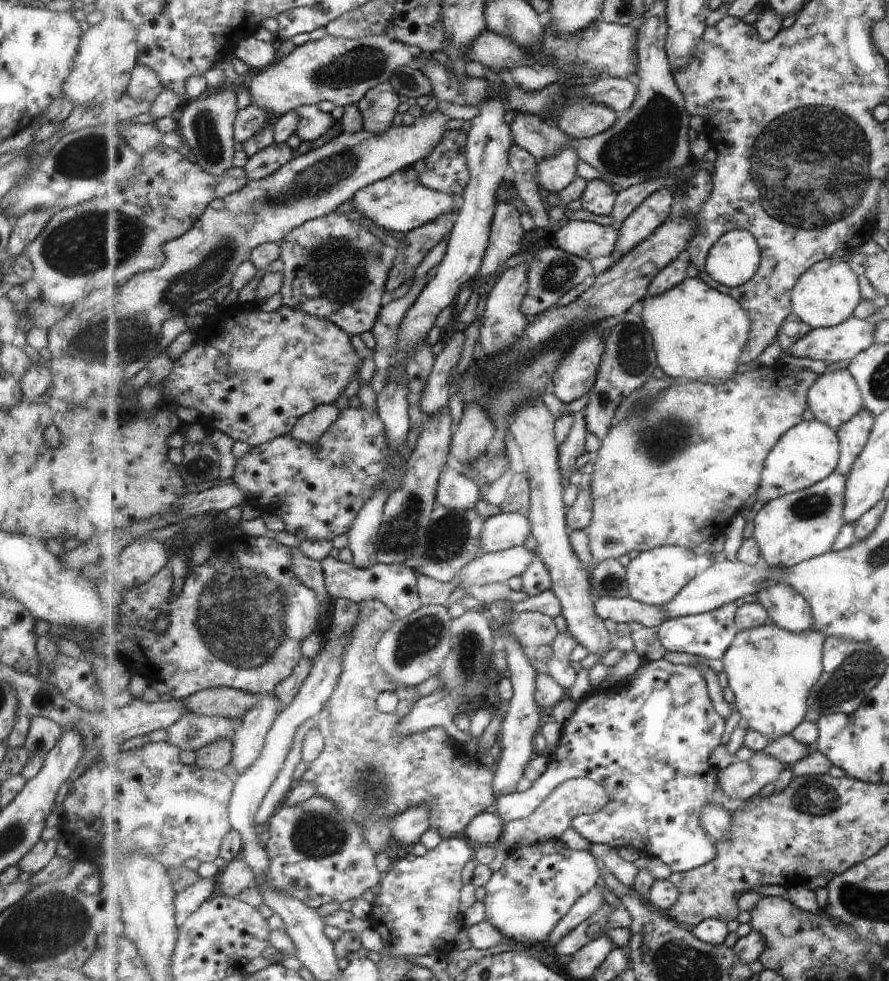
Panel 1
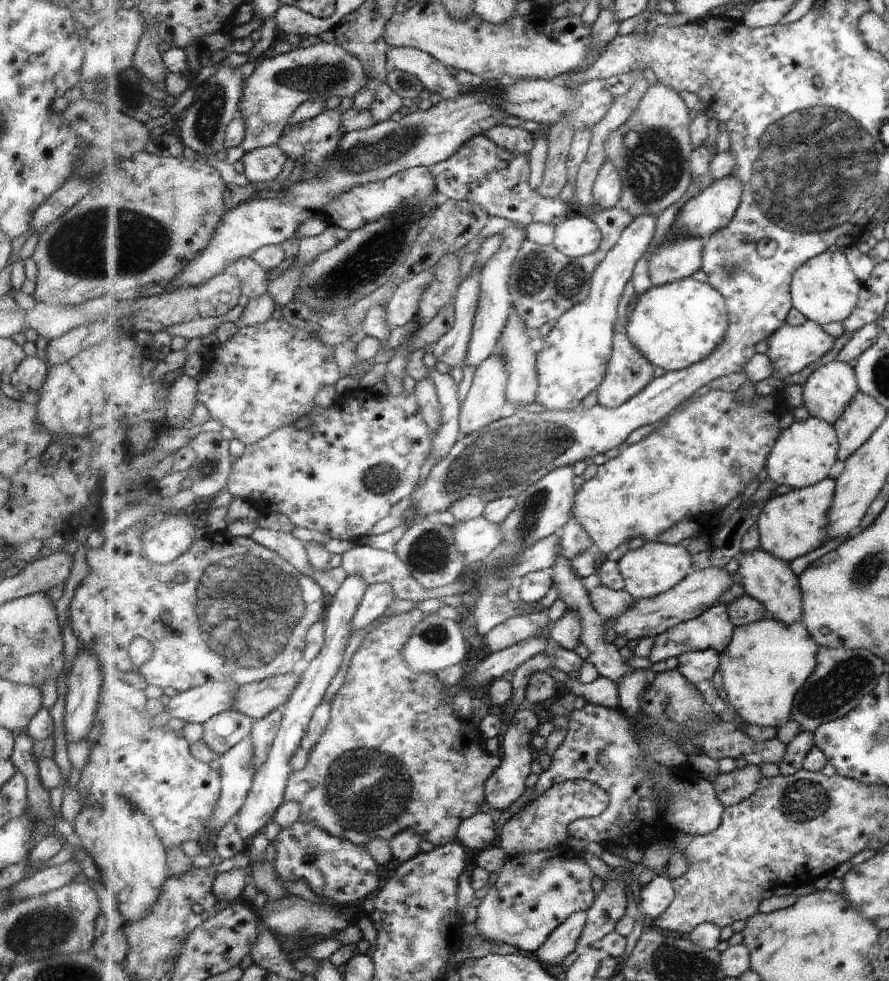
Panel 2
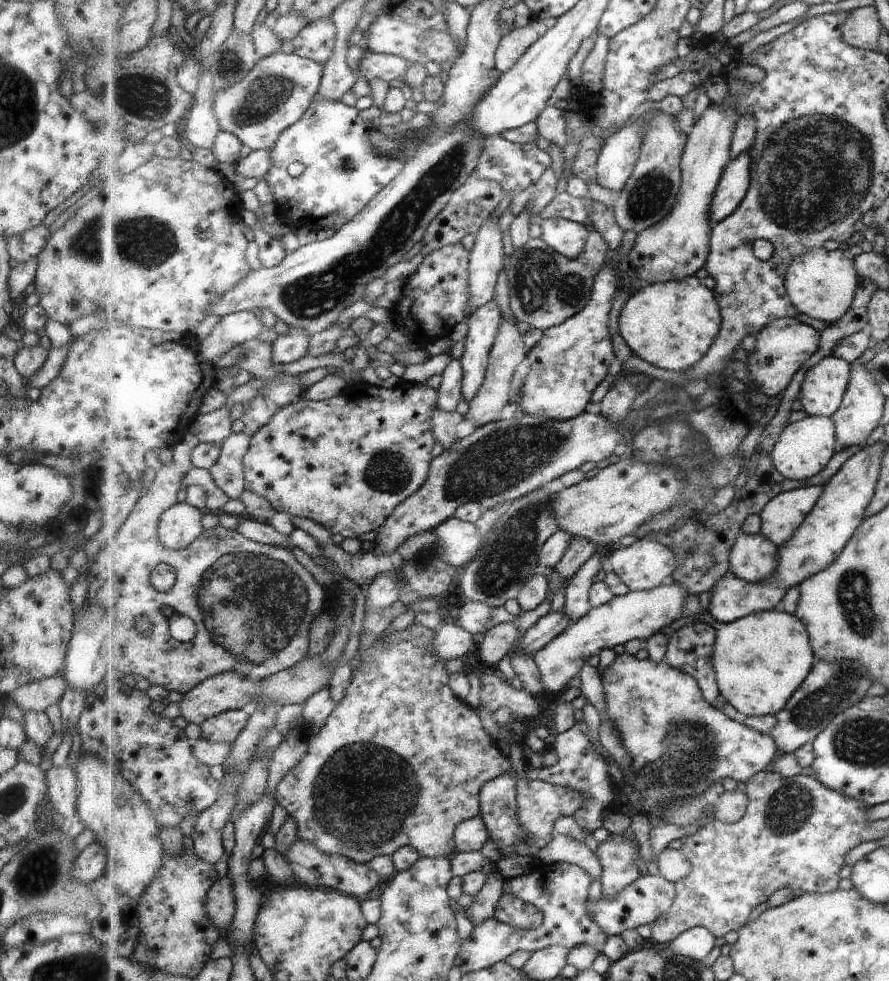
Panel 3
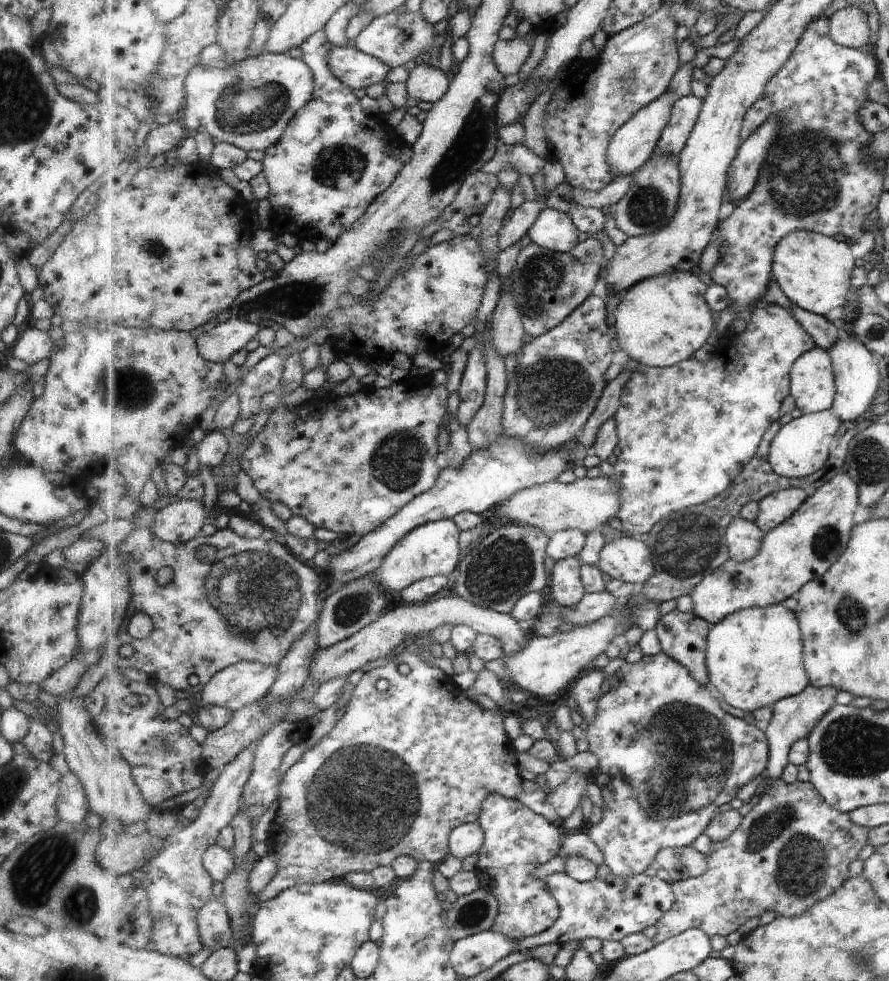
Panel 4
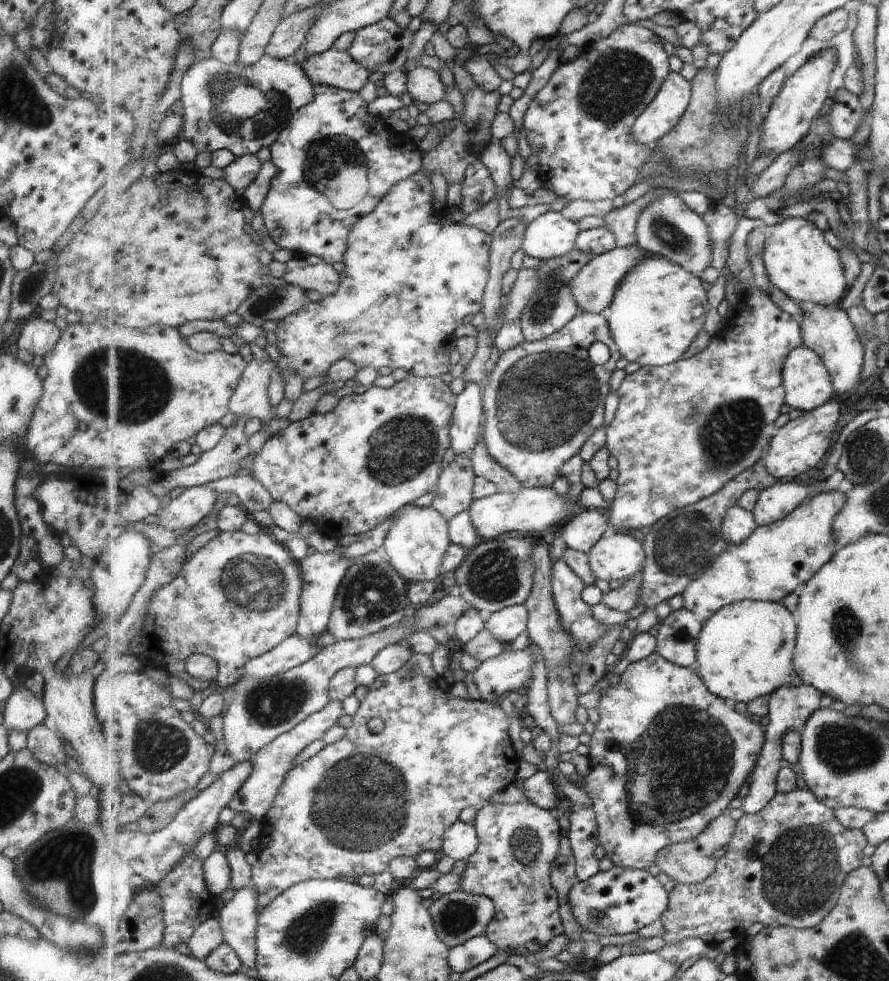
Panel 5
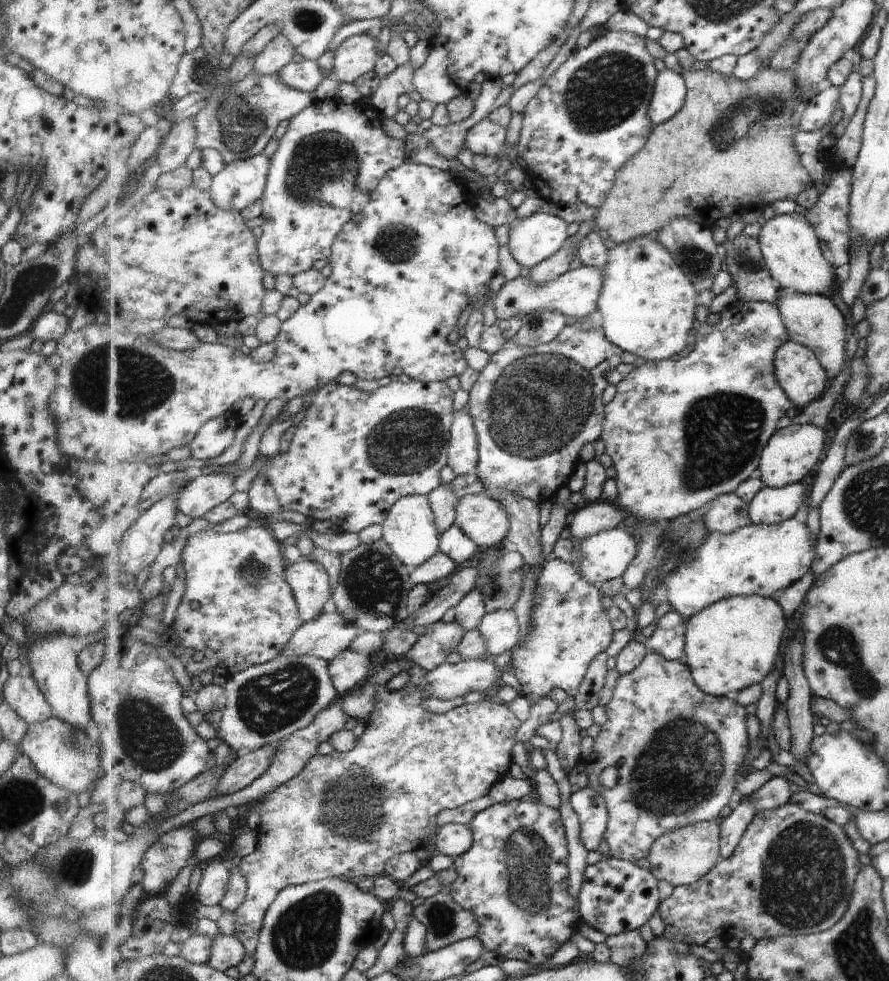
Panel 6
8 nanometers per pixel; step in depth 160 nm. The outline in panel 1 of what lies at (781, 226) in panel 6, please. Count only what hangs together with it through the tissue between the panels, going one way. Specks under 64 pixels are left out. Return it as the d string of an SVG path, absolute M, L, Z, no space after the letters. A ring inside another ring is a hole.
M826 258L816 262L799 278L792 294L792 302L796 318L807 323L811 328L834 327L853 317L857 306L861 304L859 280L847 261Z

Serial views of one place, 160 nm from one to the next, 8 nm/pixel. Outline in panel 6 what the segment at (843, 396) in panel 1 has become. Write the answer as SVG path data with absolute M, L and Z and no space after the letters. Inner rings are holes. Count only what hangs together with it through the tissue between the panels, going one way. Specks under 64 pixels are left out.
M791 340L775 351L774 371L798 409L821 398L831 381L815 352L804 343Z

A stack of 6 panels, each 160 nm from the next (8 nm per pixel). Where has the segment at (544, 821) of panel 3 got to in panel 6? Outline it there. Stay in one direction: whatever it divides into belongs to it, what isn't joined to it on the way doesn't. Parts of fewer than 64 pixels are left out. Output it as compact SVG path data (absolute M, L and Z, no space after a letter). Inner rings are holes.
M397 659L389 660L387 666L383 666L383 670L375 672L373 680L380 684L379 696L376 700L375 712L371 715L363 734L358 738L357 746L352 751L334 750L326 755L317 755L313 757L307 766L291 780L280 784L275 790L272 790L263 801L257 802L255 806L250 808L250 812L255 812L260 816L260 824L257 826L258 845L254 853L249 856L242 857L240 863L240 871L244 873L248 882L243 904L236 910L236 925L239 934L237 938L244 943L247 955L255 955L258 947L258 938L264 925L264 918L269 907L276 900L277 895L291 885L304 885L314 883L323 879L332 879L339 877L340 879L359 881L366 877L379 877L386 873L388 860L407 851L418 851L424 844L427 844L433 836L437 837L439 826L437 824L437 815L442 810L453 810L467 804L468 802L477 800L478 798L487 797L492 786L506 776L513 763L513 746L517 742L517 730L523 724L513 712L507 707L507 704L500 702L494 698L483 697L477 703L463 704L451 709L446 713L432 713L421 707L420 693L416 690L416 686L422 682L422 674L425 672L422 668L415 667L409 663ZM409 672L409 684L400 689L389 688L389 682L397 676L398 673Z

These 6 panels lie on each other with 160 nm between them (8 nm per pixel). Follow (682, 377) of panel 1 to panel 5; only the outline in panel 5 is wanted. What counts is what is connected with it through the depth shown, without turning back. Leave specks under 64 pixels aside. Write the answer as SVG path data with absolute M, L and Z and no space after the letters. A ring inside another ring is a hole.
M648 254L627 272L613 302L603 313L622 356L631 362L665 366L683 358L711 310L707 291L700 278L665 257Z

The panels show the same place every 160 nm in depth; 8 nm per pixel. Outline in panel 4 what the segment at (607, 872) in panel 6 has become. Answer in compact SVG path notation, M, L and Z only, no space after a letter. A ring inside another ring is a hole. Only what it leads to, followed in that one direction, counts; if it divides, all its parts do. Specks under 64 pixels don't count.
M555 873L546 881L560 904L560 917L549 930L519 941L518 950L521 953L551 942L565 943L589 937L597 937L603 942L623 940L629 935L641 933L641 930L651 924L655 926L673 908L676 901L672 882L647 874L618 877L609 873L605 878L597 877L589 882L581 882L567 873Z

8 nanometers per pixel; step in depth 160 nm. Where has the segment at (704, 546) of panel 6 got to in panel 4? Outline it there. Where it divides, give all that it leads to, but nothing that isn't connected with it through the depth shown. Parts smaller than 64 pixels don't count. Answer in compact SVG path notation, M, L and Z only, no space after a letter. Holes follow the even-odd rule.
M843 472L832 478L815 491L788 521L776 526L765 535L756 557L743 562L730 558L721 568L706 576L690 594L693 612L714 625L738 610L781 604L783 600L797 594L808 582L828 573L829 569L844 556L852 537L852 530L856 528L855 512L860 504L858 494L858 484L849 474Z

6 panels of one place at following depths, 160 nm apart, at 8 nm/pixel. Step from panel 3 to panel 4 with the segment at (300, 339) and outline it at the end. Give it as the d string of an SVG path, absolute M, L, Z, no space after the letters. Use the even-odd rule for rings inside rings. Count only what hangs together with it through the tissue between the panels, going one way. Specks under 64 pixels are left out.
M276 350L271 356L259 361L245 376L237 388L240 396L240 418L255 418L261 410L261 398L265 392L276 392L279 380L283 378L282 363L289 355Z

